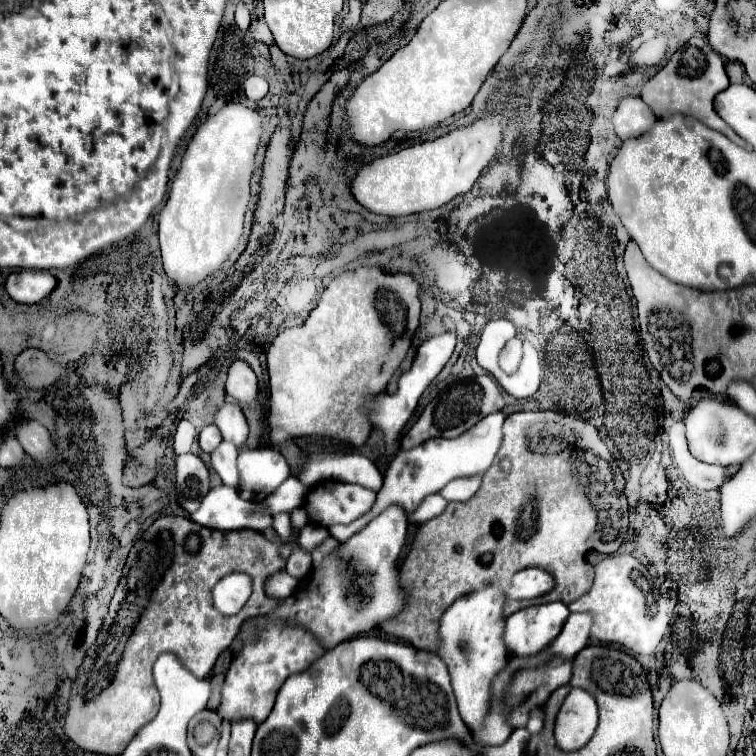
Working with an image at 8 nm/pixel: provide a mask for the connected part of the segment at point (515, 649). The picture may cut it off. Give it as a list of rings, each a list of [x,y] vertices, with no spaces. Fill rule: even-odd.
[[[551,602],[551,604],[523,608],[523,610],[511,614],[507,618],[507,624],[505,624],[505,644],[517,656],[539,654],[541,650],[545,650],[561,634],[561,628],[563,628],[567,616],[569,616],[569,608],[563,602]]]

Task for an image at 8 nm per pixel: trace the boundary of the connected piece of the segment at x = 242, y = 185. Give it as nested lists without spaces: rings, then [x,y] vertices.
[[[229,102],[205,120],[191,138],[181,168],[171,182],[169,200],[159,214],[163,268],[179,286],[195,286],[215,272],[237,248],[249,202],[249,178],[261,140],[261,116],[243,104]]]

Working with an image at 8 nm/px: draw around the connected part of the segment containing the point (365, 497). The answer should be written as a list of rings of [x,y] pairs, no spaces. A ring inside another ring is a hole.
[[[321,482],[305,498],[305,510],[311,522],[317,522],[325,528],[333,524],[351,524],[359,516],[367,514],[375,504],[375,492],[359,484],[345,482]],[[335,520],[335,522],[319,522]]]

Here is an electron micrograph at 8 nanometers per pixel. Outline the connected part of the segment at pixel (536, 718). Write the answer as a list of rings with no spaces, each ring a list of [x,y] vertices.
[[[535,708],[529,716],[529,722],[525,726],[529,730],[529,734],[539,734],[543,728],[543,720],[541,720],[541,708]]]

